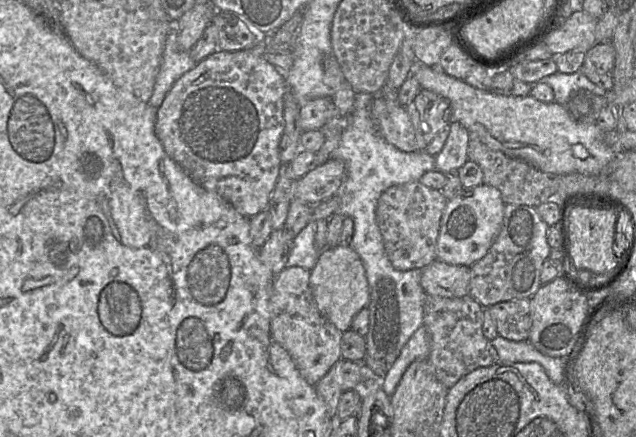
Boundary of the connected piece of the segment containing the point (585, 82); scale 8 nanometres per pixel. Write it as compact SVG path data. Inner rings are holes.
M555 72L552 75L543 77L540 81L547 83L554 91L554 101L559 104L566 104L573 91L586 89L596 95L606 95L607 91L593 83L583 72L575 73Z

